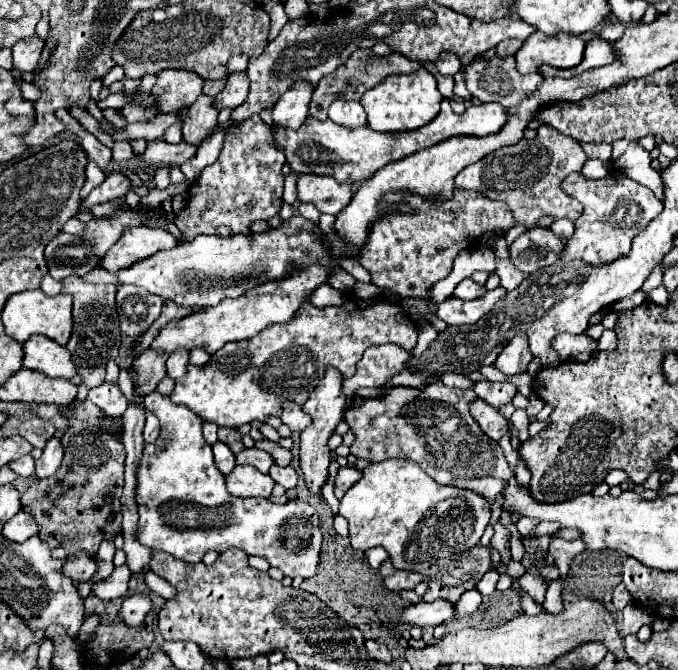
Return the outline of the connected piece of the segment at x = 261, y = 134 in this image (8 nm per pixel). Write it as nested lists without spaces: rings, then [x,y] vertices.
[[[252,116],[246,122],[234,126],[224,140],[220,158],[206,166],[198,180],[188,190],[188,204],[176,214],[174,224],[184,234],[184,242],[200,236],[252,236],[250,224],[258,220],[270,220],[282,210],[284,190],[284,152],[272,142],[272,128],[266,126],[260,116]]]

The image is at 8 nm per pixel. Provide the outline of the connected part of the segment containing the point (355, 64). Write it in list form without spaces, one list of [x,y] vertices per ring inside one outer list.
[[[356,50],[346,60],[346,64],[338,66],[332,74],[324,76],[318,82],[318,86],[314,88],[312,100],[310,100],[310,116],[318,118],[318,120],[328,120],[328,106],[334,100],[340,100],[340,98],[344,98],[344,100],[360,100],[366,90],[380,84],[386,76],[390,76],[390,74],[410,74],[410,72],[416,72],[420,68],[424,68],[420,62],[408,60],[408,58],[404,58],[402,54],[396,54],[396,52],[392,52],[390,56],[374,56],[372,50]]]

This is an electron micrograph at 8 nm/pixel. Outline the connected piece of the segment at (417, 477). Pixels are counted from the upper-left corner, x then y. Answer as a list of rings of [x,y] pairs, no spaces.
[[[382,460],[362,470],[360,482],[340,500],[340,514],[348,520],[354,550],[382,546],[398,570],[426,572],[438,558],[478,546],[490,522],[490,504],[470,490],[438,486],[410,460]]]

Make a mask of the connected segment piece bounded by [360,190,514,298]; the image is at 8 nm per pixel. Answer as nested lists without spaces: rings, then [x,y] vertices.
[[[460,190],[458,194],[454,194],[454,198],[446,200],[438,208],[432,202],[418,198],[418,196],[406,196],[406,202],[416,212],[414,214],[398,214],[398,212],[392,214],[390,212],[384,218],[380,218],[378,222],[374,222],[368,242],[360,252],[360,264],[372,274],[372,284],[376,284],[378,288],[384,288],[384,290],[394,290],[400,296],[426,298],[426,290],[434,282],[446,278],[452,272],[452,262],[458,256],[458,252],[472,246],[484,230],[496,230],[496,228],[508,230],[514,226],[514,216],[504,202],[494,202],[478,192]]]

